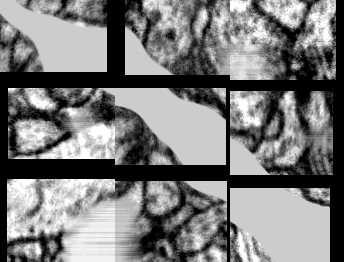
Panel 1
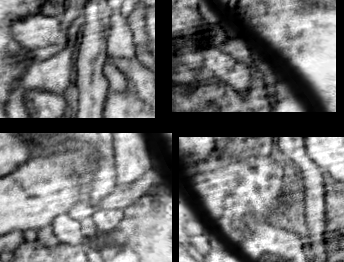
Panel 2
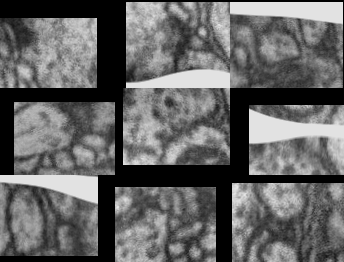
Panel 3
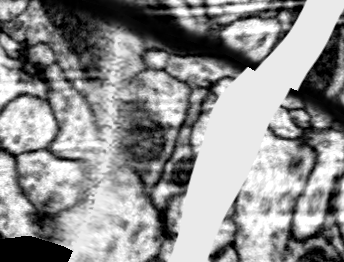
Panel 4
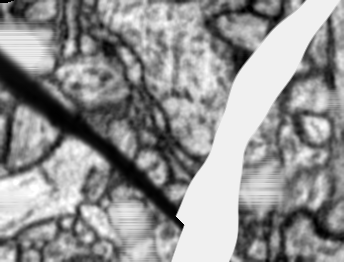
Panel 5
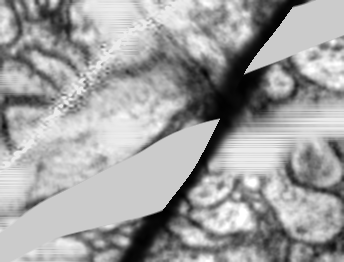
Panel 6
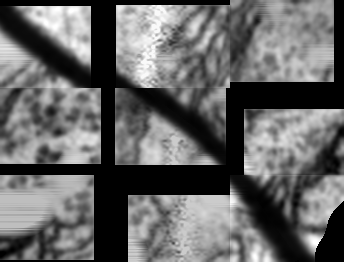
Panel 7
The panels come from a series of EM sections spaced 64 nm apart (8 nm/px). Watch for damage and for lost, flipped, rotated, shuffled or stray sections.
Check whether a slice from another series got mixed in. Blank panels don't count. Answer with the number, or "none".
4

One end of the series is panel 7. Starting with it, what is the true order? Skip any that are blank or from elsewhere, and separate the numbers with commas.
7, 3, 2, 5, 1, 6

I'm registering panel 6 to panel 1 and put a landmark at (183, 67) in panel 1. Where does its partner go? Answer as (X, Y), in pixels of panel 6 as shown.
(155, 63)

